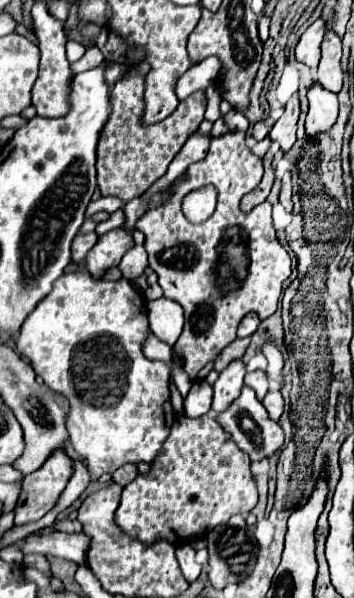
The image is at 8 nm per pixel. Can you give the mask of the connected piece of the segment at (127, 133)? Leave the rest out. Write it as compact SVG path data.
M131 69L113 85L113 111L107 125L103 127L97 147L97 185L101 189L101 195L119 197L125 203L129 203L133 197L143 195L159 177L165 175L169 163L181 151L187 137L199 129L207 105L205 91L195 91L185 101L181 101L167 119L153 125L143 125L143 93L145 77Z

